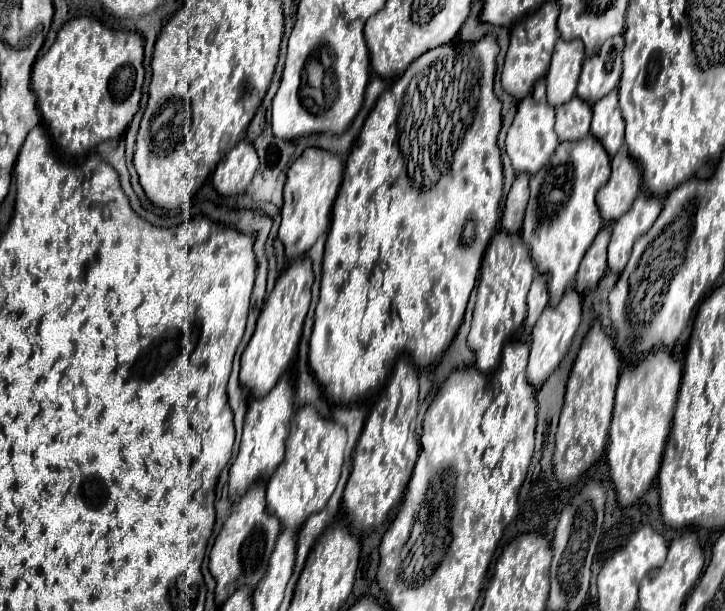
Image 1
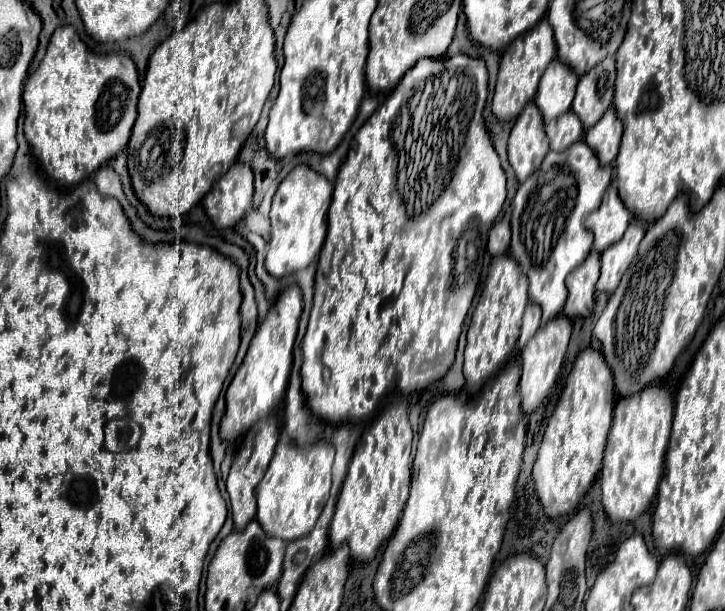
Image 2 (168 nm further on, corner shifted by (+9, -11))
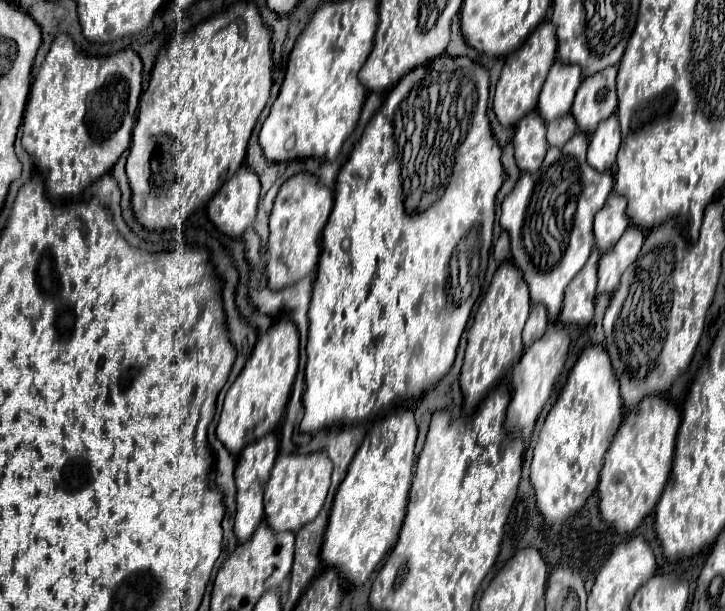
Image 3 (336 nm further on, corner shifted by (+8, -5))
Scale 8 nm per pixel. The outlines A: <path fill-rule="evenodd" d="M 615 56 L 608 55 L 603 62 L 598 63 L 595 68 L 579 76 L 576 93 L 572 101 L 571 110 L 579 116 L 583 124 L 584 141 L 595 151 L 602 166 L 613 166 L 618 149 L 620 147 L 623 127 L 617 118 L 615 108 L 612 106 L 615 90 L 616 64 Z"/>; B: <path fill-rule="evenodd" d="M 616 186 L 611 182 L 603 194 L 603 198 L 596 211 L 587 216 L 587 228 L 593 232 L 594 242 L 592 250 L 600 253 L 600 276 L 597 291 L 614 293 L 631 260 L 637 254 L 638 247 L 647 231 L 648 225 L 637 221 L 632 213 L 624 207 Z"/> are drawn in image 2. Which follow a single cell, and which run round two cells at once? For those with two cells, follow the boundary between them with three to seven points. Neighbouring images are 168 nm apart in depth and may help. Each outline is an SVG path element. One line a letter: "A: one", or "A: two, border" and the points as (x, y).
A: two, border (612, 107), (598, 120), (585, 131)
B: two, border (633, 217), (628, 222), (621, 238), (612, 242), (600, 254)

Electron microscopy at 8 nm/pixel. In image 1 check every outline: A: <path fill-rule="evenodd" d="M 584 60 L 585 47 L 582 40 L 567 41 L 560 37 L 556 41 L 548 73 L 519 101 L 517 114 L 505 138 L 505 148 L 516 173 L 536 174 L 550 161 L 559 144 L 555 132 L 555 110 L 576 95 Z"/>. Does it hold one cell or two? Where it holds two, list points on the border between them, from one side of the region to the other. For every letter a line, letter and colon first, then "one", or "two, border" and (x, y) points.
A: two, border (545, 77), (546, 98), (556, 107)

